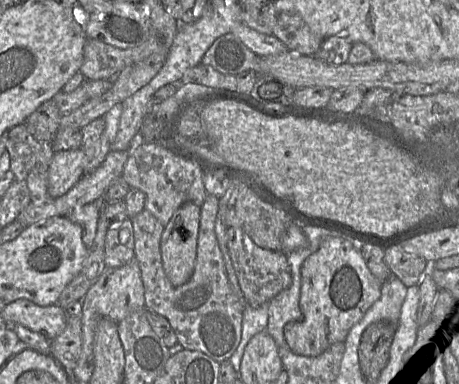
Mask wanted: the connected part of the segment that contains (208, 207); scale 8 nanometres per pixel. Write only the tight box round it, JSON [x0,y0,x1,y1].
[131,195,245,363]

